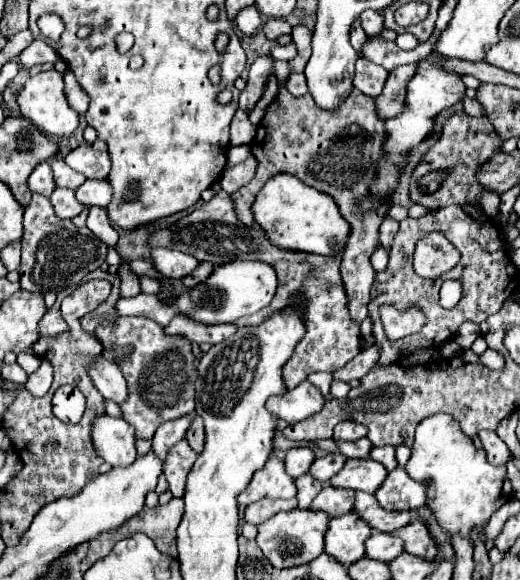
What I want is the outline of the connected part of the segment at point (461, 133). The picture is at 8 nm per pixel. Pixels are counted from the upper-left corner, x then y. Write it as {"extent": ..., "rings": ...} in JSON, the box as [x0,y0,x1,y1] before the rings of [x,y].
{"extent":[410,112,504,218],"rings":[[[458,112],[446,120],[444,132],[440,140],[430,148],[426,154],[426,160],[422,160],[412,174],[412,184],[410,184],[410,198],[416,204],[428,206],[430,210],[438,210],[450,204],[478,204],[490,218],[498,214],[500,206],[500,194],[494,190],[484,190],[480,182],[476,182],[476,170],[492,154],[498,154],[502,148],[504,140],[496,134],[494,126],[486,118],[470,118],[466,112]]]}

